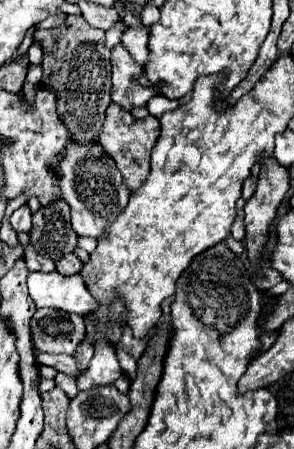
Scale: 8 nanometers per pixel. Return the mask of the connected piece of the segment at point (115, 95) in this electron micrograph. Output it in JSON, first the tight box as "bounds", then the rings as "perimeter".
{"bounds":[112,44,156,110],"perimeter":[[[116,44],[112,48],[112,102],[116,102],[124,110],[146,106],[148,100],[156,96],[156,92],[134,80],[140,74],[142,66],[132,60],[122,44]]]}

